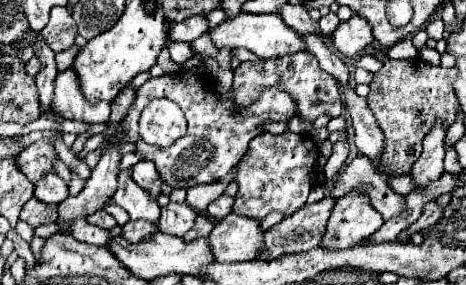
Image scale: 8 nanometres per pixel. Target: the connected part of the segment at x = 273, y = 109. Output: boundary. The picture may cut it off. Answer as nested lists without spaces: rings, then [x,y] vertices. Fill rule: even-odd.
[[[195,56],[184,64],[183,69],[178,74],[166,74],[166,76],[163,76],[165,73],[160,66],[154,66],[150,70],[151,77],[160,76],[160,78],[150,78],[144,86],[138,88],[136,100],[122,122],[122,128],[126,130],[124,134],[118,136],[122,142],[134,142],[138,146],[136,152],[142,156],[142,160],[152,160],[160,172],[162,182],[170,184],[172,188],[192,188],[198,184],[210,184],[222,180],[230,172],[230,168],[234,168],[240,162],[240,158],[246,154],[248,142],[262,132],[262,126],[266,122],[288,122],[290,118],[296,116],[292,96],[278,88],[270,86],[250,106],[240,108],[234,106],[232,90],[224,94],[212,90],[206,78],[200,76],[205,74],[206,68]],[[154,96],[166,96],[168,100],[176,102],[187,119],[187,133],[168,148],[146,144],[140,138],[140,114]]]

